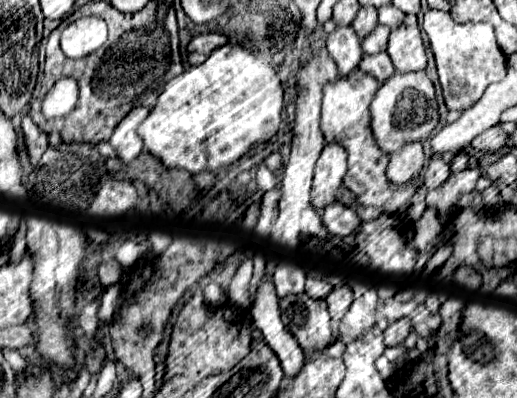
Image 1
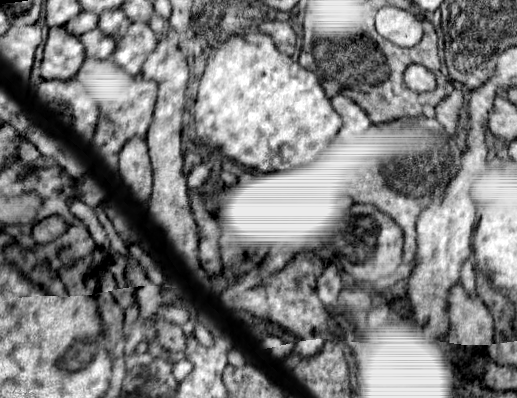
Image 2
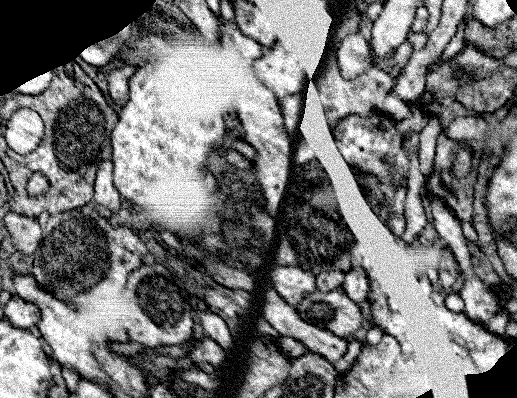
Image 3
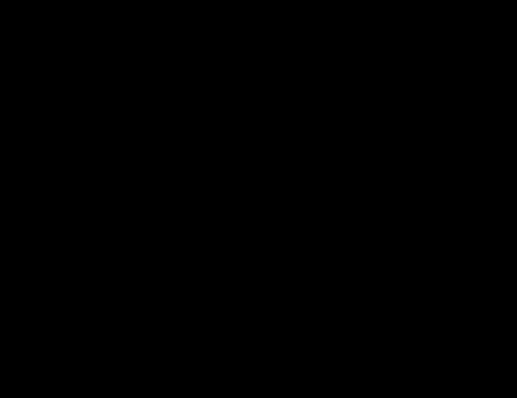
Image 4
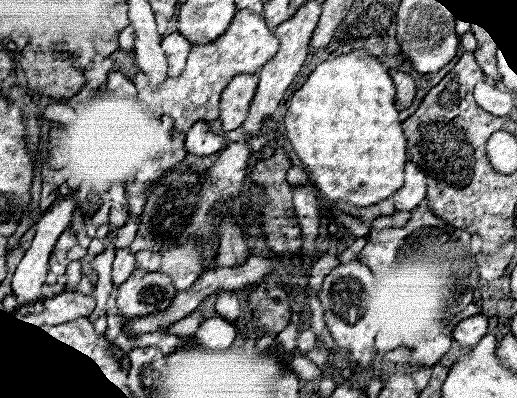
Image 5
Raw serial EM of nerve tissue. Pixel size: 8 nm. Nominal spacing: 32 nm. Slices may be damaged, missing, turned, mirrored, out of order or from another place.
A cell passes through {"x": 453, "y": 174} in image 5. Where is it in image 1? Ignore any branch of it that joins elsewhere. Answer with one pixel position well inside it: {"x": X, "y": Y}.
{"x": 139, "y": 57}

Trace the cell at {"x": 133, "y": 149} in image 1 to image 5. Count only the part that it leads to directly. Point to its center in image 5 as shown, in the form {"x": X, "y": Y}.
{"x": 411, "y": 195}

